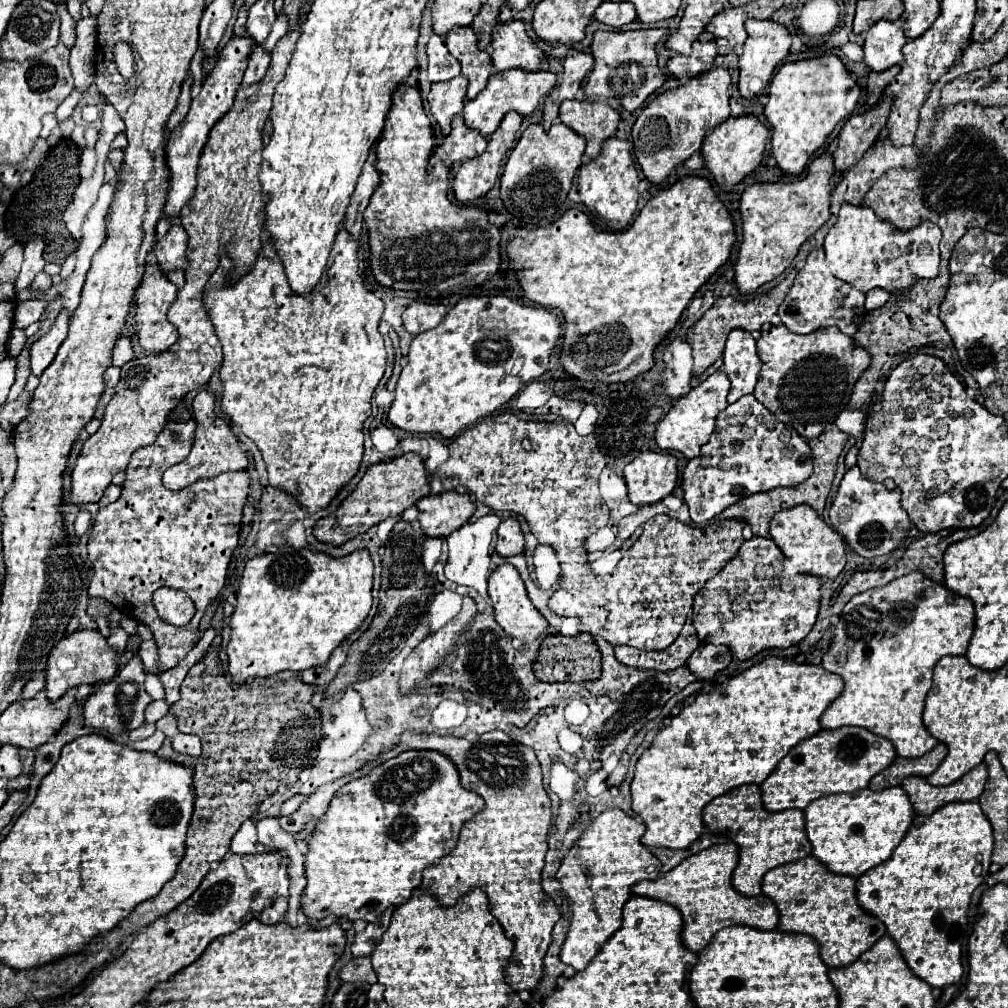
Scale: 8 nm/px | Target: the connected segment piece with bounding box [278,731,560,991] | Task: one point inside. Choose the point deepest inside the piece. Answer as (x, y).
(501, 850)

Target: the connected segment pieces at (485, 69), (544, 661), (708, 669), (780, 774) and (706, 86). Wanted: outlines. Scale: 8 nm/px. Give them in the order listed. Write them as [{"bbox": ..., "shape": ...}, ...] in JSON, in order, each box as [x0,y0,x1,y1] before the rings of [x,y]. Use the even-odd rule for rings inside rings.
[{"bbox":[446,27,492,99],"shape":[[[460,27],[448,33],[446,47],[456,59],[460,59],[462,75],[470,81],[468,99],[474,99],[490,79],[490,71],[492,71],[490,55],[478,49],[478,39],[472,27]]]},{"bbox":[534,635,602,681],"shape":[[[548,635],[540,645],[540,655],[534,661],[534,675],[540,681],[596,681],[602,675],[602,655],[598,645],[594,643],[592,635],[578,635],[578,637],[564,637],[564,635]]]},{"bbox":[688,645,732,679],"shape":[[[700,645],[690,659],[688,659],[688,669],[698,677],[698,679],[712,679],[718,671],[726,669],[732,661],[732,653],[724,645]]]},{"bbox":[760,727,896,811],"shape":[[[838,727],[820,731],[814,737],[792,747],[790,753],[760,785],[762,803],[768,811],[806,809],[814,799],[832,793],[852,793],[868,787],[872,775],[886,769],[896,759],[890,739],[876,735],[864,727]]]},{"bbox":[632,65,730,183],"shape":[[[716,65],[686,85],[668,89],[652,99],[638,115],[632,127],[632,141],[636,159],[652,183],[662,183],[668,173],[684,163],[692,153],[700,151],[704,137],[722,121],[730,117],[730,73],[726,67]]]}]

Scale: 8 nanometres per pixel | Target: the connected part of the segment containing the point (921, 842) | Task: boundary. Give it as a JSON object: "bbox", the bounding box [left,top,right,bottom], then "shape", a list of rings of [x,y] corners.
{"bbox":[856,801,994,987],"shape":[[[976,801],[948,803],[934,811],[932,815],[916,815],[908,833],[894,849],[892,857],[878,867],[866,871],[856,881],[858,901],[862,909],[884,919],[884,925],[890,937],[900,947],[904,961],[914,973],[932,987],[944,987],[958,983],[962,977],[962,941],[968,927],[968,907],[974,889],[984,881],[972,873],[976,863],[982,863],[986,869],[994,853],[994,833],[988,817]]]}

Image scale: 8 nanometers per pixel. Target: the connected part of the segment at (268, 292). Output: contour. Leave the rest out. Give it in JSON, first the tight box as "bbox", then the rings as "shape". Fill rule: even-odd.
{"bbox":[202,227,386,513],"shape":[[[340,227],[334,239],[328,269],[325,269],[310,299],[288,289],[284,265],[272,239],[262,243],[256,259],[256,271],[248,271],[234,281],[230,275],[232,269],[234,261],[222,245],[218,269],[206,283],[202,297],[224,351],[220,367],[220,381],[224,387],[220,407],[262,451],[270,485],[286,489],[302,507],[314,513],[330,503],[338,489],[354,477],[362,461],[362,423],[370,417],[372,393],[386,371],[386,349],[378,331],[384,303],[364,287],[358,241],[344,227]]]}

